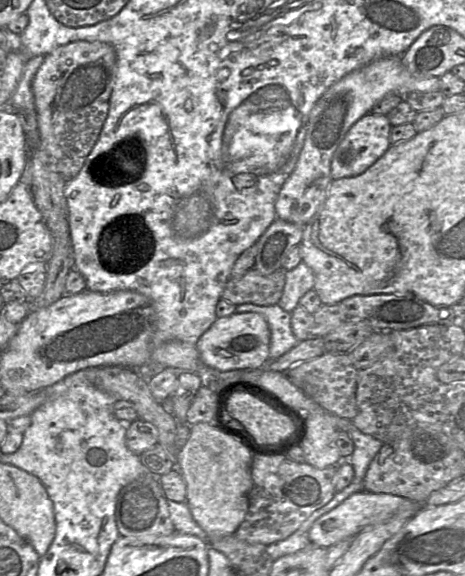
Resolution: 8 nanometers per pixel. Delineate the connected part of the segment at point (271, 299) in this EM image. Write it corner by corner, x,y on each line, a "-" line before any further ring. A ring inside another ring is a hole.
252,268
241,278
229,279
224,286
221,299
234,305
278,304
285,285
285,272
280,268
269,275
262,275

